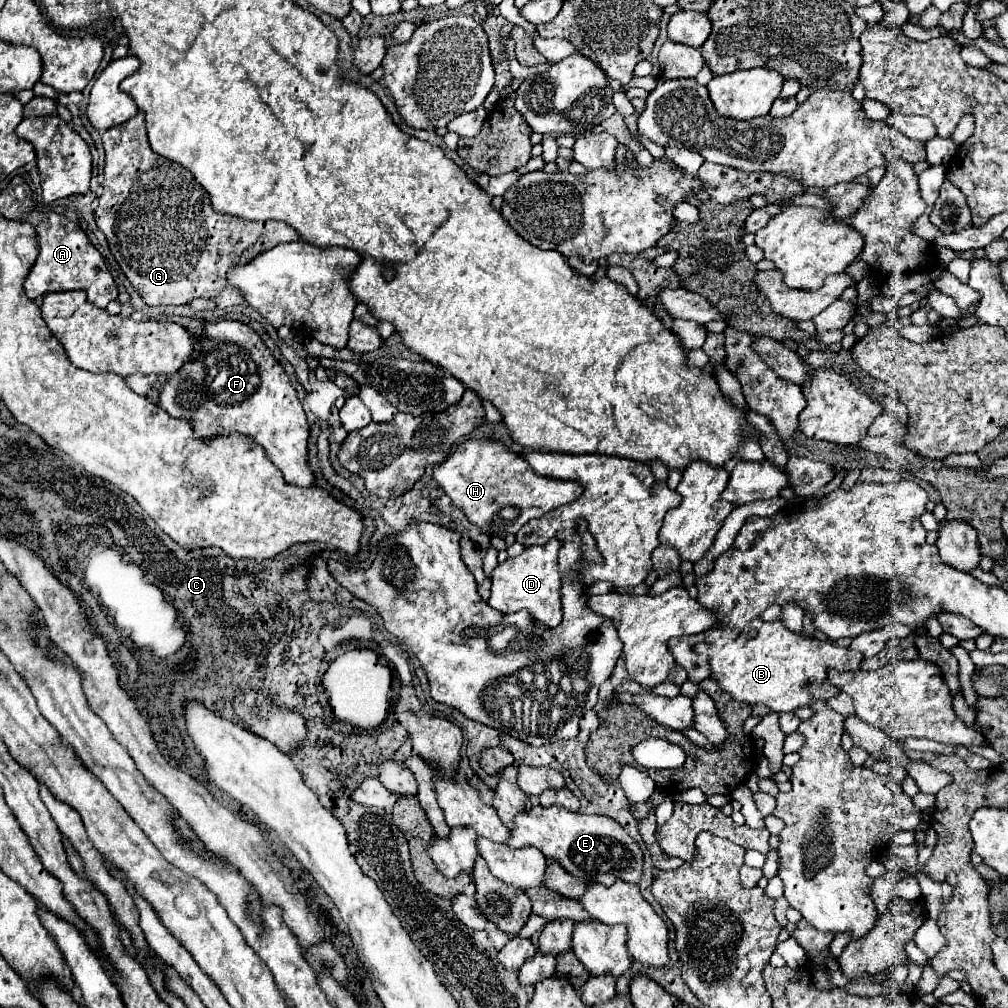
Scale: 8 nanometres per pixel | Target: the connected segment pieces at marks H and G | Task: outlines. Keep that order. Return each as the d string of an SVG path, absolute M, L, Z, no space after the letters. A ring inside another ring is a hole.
M468 439L460 443L442 465L432 469L432 477L452 499L454 507L464 511L470 523L480 527L482 533L490 537L500 535L502 539L506 539L506 535L516 535L530 519L538 519L574 501L582 493L578 483L536 475L522 457L508 451L502 443L486 439Z
M138 111L132 119L128 119L126 123L122 125L114 125L110 129L106 129L102 133L102 141L104 141L104 151L106 151L106 165L104 165L104 181L102 181L102 187L104 187L104 193L100 197L100 205L96 207L94 211L94 219L96 219L96 225L98 229L106 235L108 239L108 245L110 245L110 251L114 255L114 259L118 261L118 265L122 267L124 275L130 279L132 287L142 295L144 303L146 305L184 305L184 303L190 303L192 299L196 297L208 297L212 299L218 307L228 307L228 305L238 305L242 303L242 295L230 287L226 283L226 271L230 267L236 267L236 265L242 265L242 263L248 263L252 257L256 257L258 253L266 251L266 249L272 249L274 245L280 245L280 243L286 243L286 241L298 241L298 233L282 223L282 221L246 221L246 219L240 219L240 217L232 217L232 215L218 215L212 205L210 205L210 199L208 199L208 193L204 191L202 185L196 183L196 179L190 175L188 169L184 169L182 165L174 163L174 161L168 161L160 155L156 155L150 145L148 145L148 137L146 137L146 121L144 121L144 113Z

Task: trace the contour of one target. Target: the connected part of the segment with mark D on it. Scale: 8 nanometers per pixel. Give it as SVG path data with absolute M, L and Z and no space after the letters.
M550 539L546 545L532 545L522 551L522 555L514 559L506 559L496 565L492 573L492 595L488 605L498 609L500 613L516 613L520 609L528 609L534 621L552 629L560 625L560 573L556 565L556 555L562 543L558 539Z

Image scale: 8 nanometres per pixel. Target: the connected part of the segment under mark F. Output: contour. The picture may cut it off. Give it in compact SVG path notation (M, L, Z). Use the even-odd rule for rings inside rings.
M222 319L218 323L204 323L204 333L194 341L194 355L190 357L190 361L186 361L178 369L178 373L168 375L166 381L160 385L160 407L172 417L190 421L194 427L194 435L198 435L200 439L206 439L218 433L242 433L254 439L264 449L266 457L280 467L284 479L292 485L310 487L314 481L314 475L306 465L308 421L296 397L296 391L284 367L274 359L272 351L264 345L260 335L242 321ZM194 395L206 395L208 405L198 405Z

